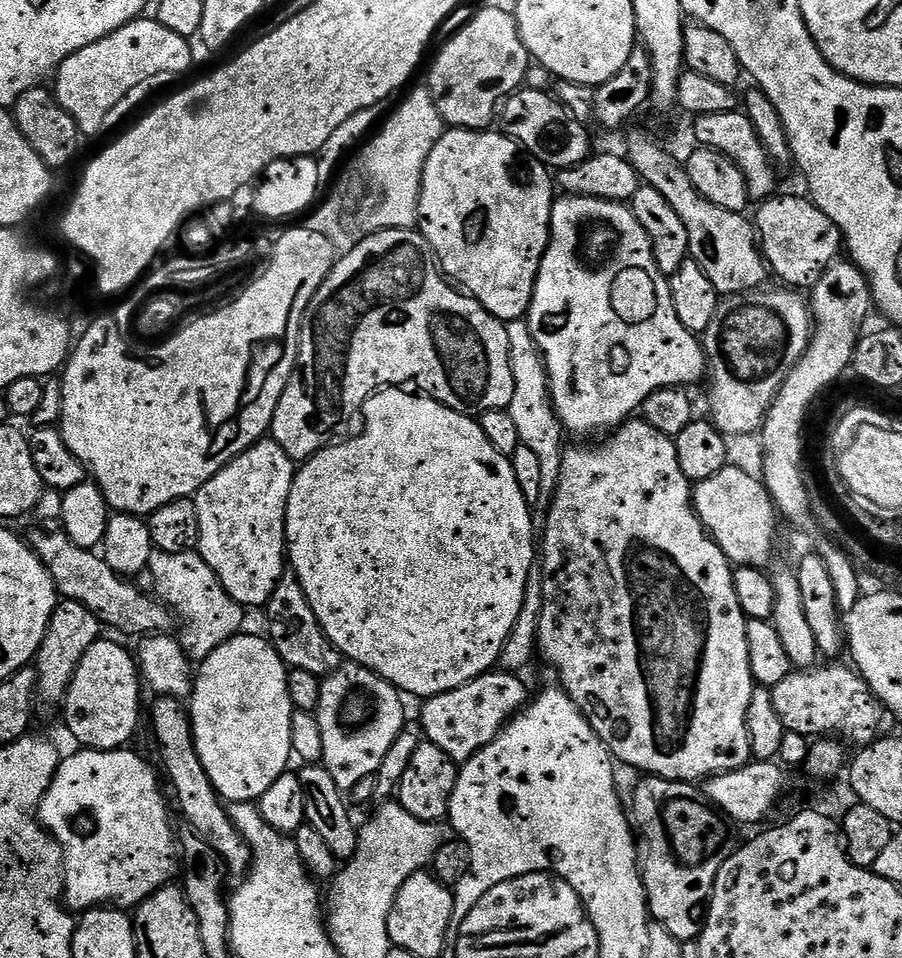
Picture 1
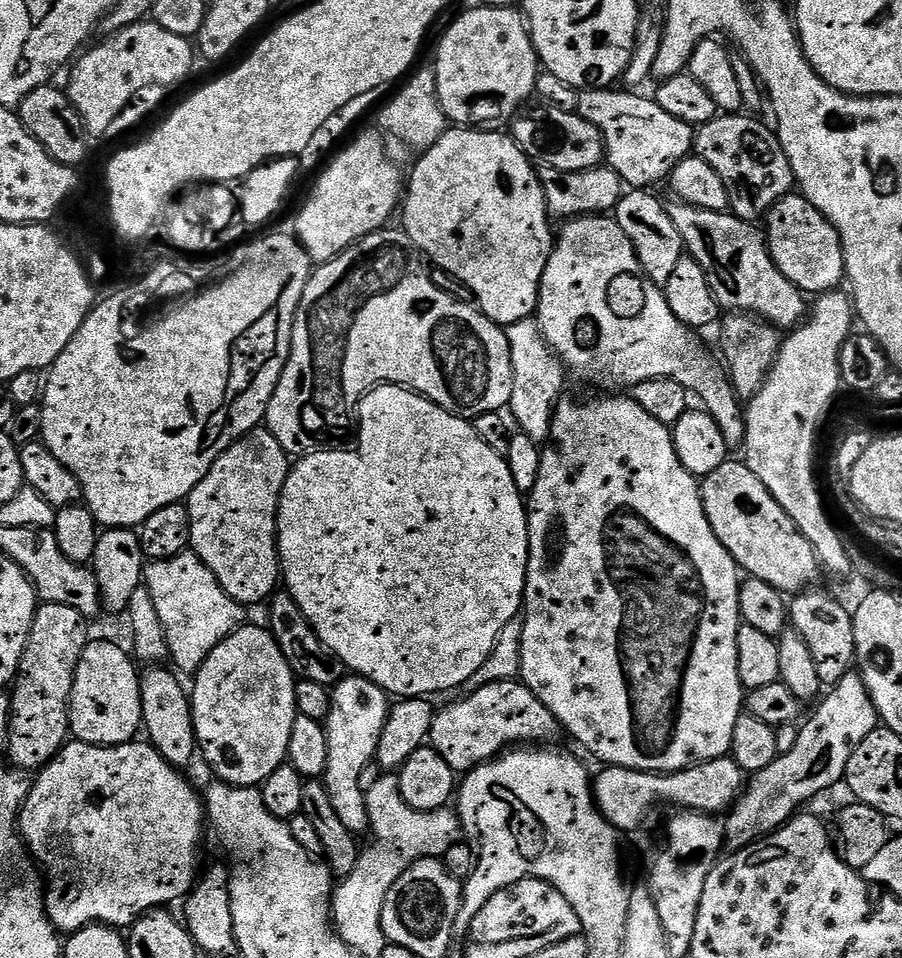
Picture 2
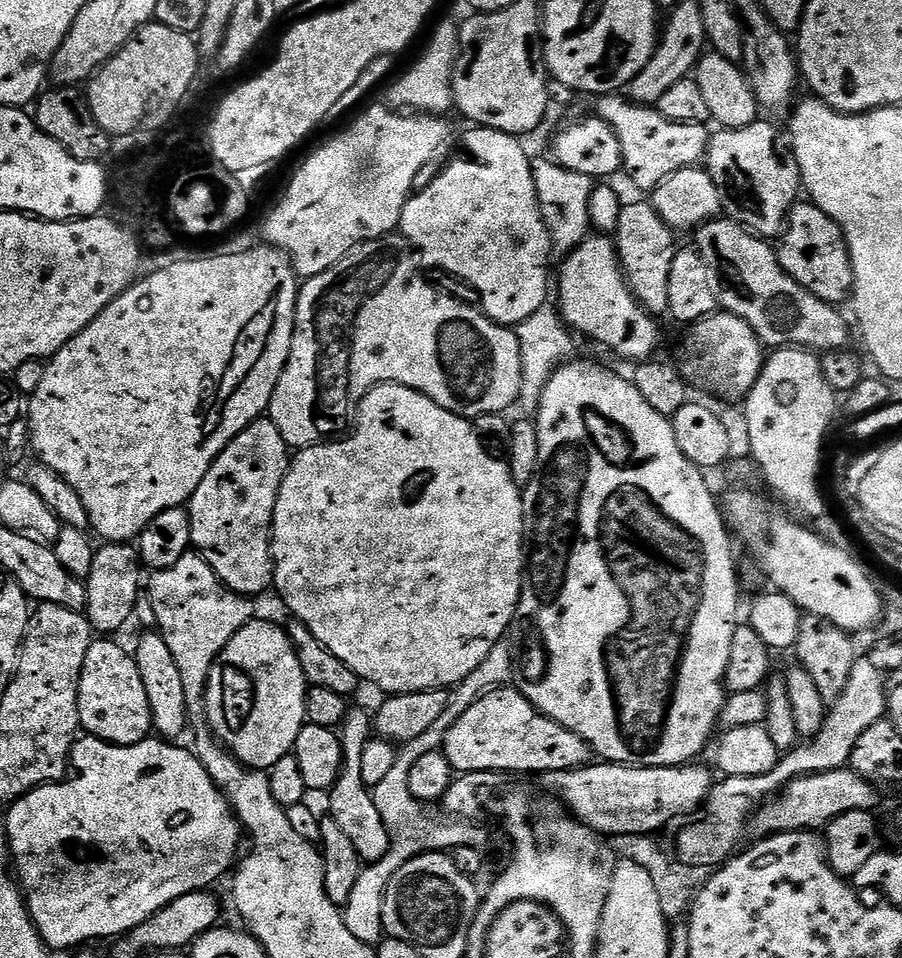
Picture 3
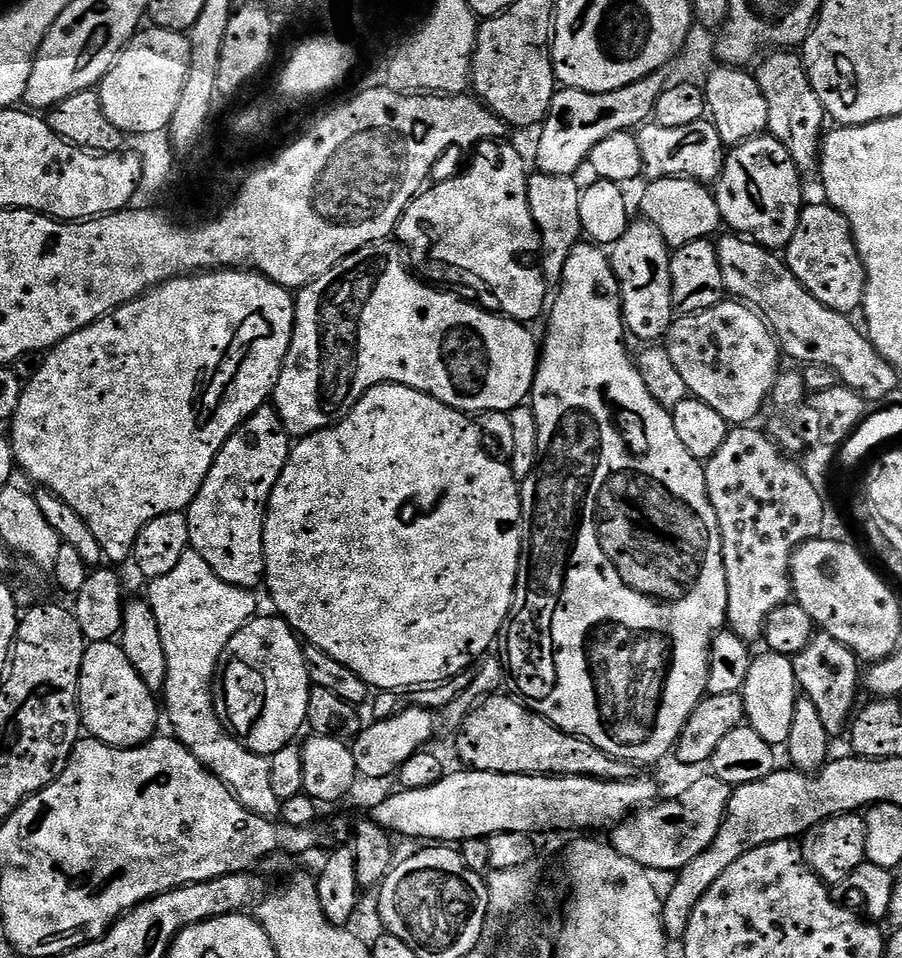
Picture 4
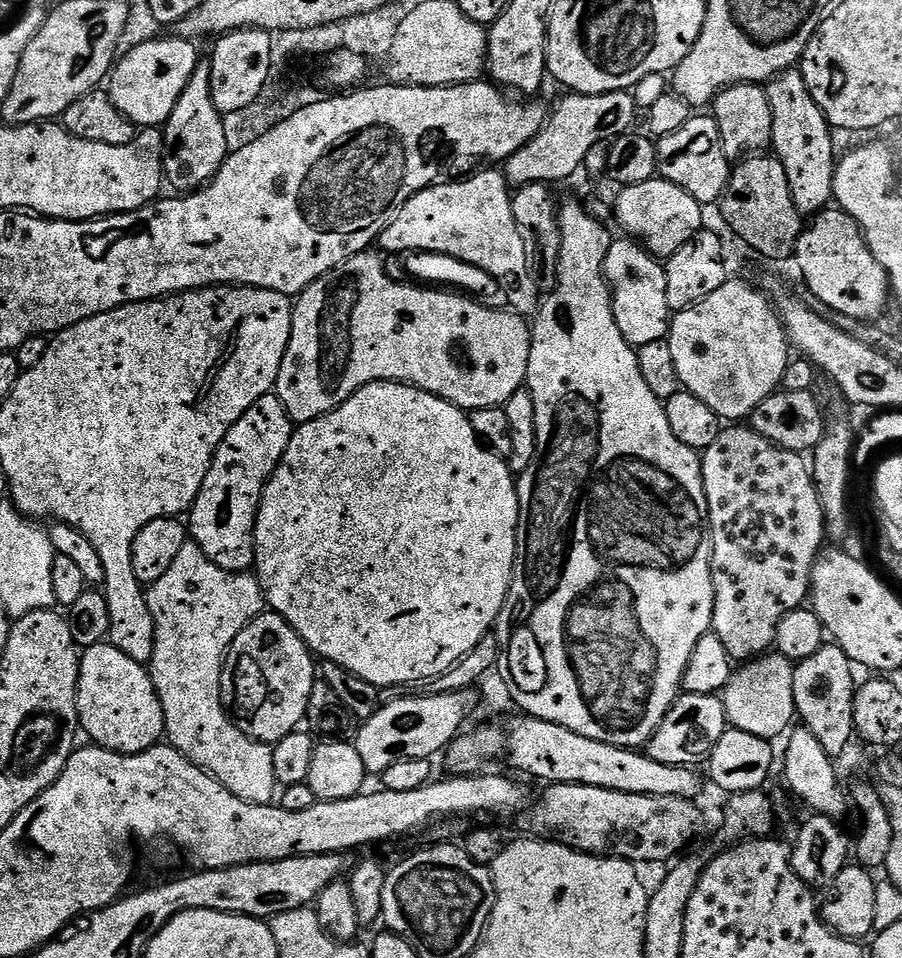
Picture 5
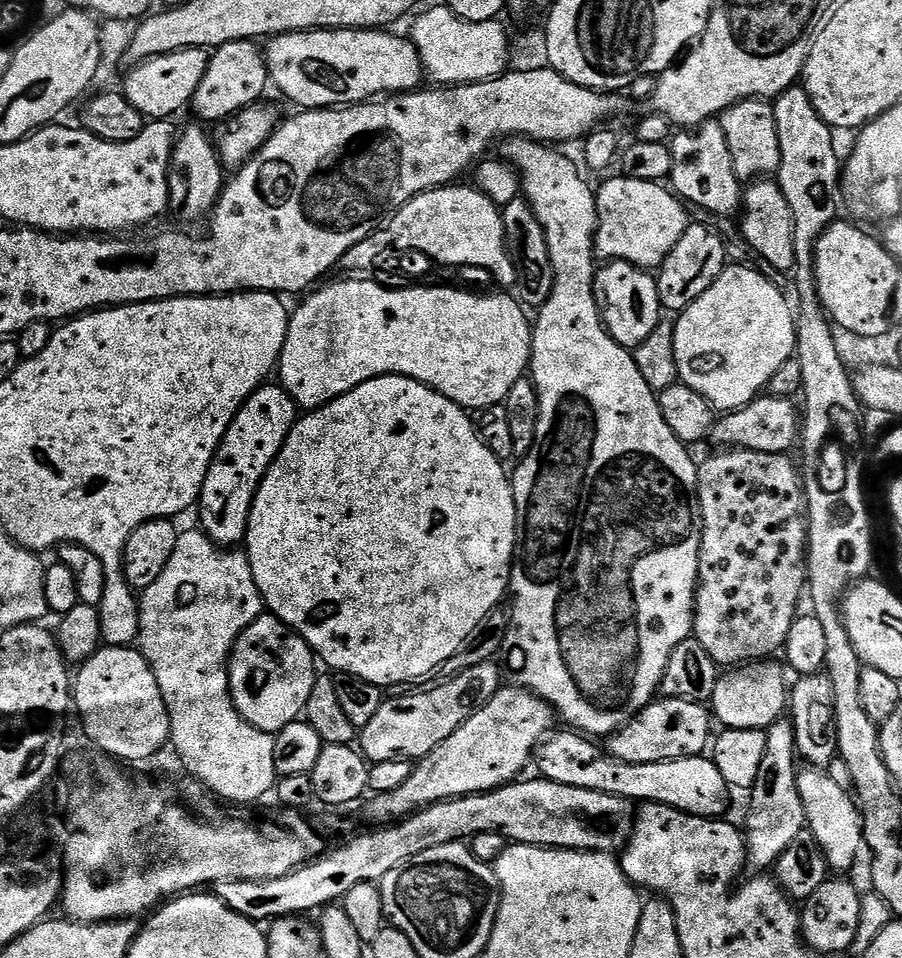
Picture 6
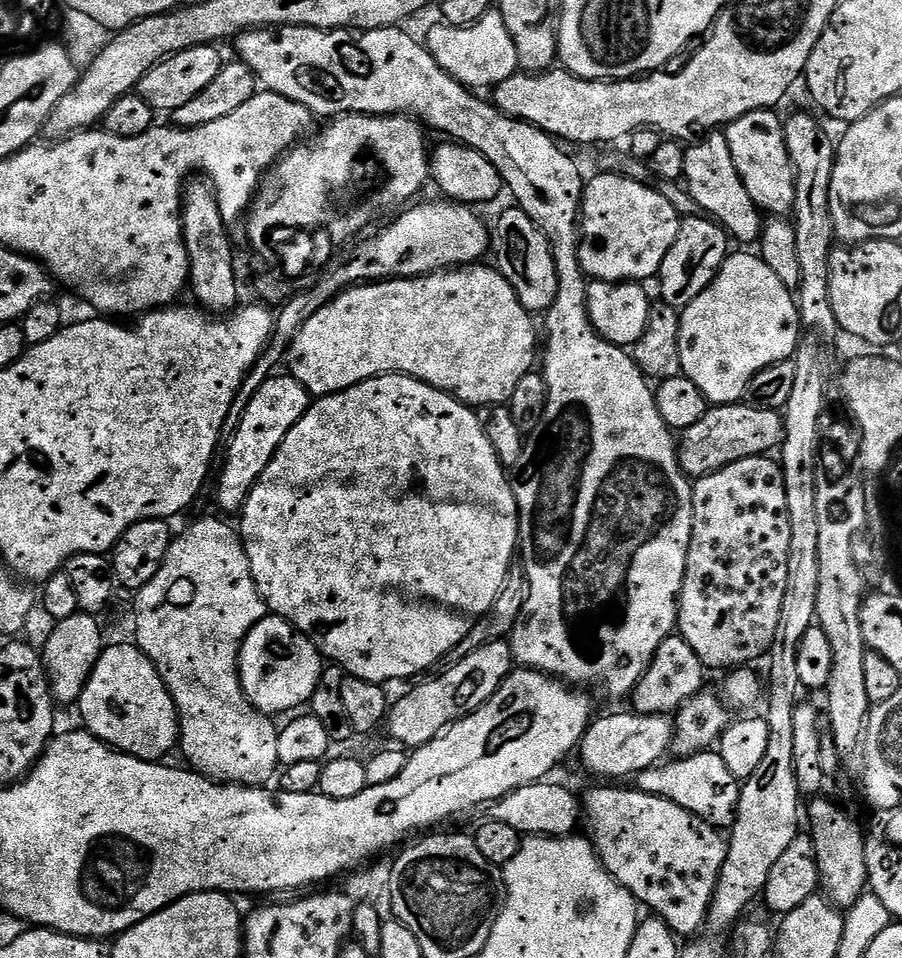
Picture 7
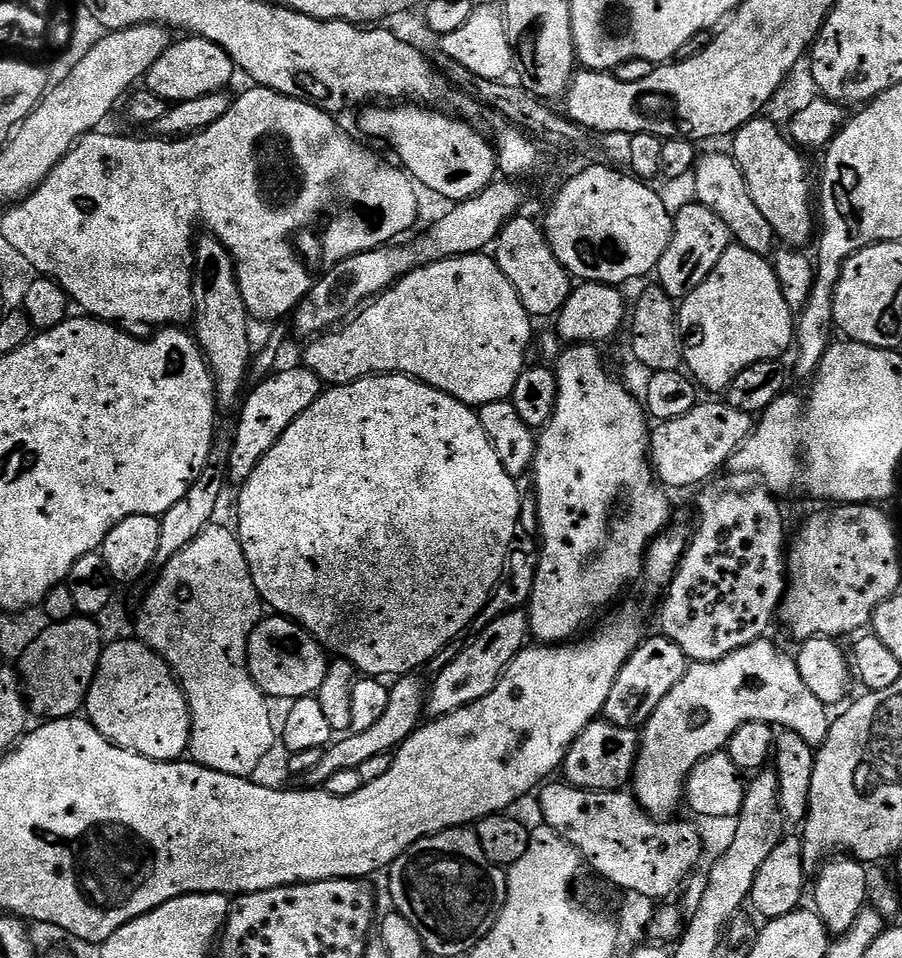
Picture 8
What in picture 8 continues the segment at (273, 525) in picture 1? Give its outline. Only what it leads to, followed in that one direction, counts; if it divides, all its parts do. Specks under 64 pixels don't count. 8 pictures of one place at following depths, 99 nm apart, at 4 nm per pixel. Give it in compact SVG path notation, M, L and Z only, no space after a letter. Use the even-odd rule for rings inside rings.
M303 366L284 368L272 373L266 380L255 385L256 389L249 391L243 397L242 407L239 409L240 421L234 424L236 429L236 444L230 454L227 479L239 486L250 478L250 474L258 466L258 462L282 438L282 434L298 417L320 397L322 381Z

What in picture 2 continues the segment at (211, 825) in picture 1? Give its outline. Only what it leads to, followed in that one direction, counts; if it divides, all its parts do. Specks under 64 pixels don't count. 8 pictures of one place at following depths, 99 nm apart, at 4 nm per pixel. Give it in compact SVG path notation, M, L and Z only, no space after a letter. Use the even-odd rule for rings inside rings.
M164 666L149 667L140 681L142 694L142 714L144 715L143 731L148 731L147 739L166 758L166 762L177 770L187 769L192 759L197 759L198 745L196 731L192 721L192 702L187 687L180 685L181 677L175 671L167 672Z

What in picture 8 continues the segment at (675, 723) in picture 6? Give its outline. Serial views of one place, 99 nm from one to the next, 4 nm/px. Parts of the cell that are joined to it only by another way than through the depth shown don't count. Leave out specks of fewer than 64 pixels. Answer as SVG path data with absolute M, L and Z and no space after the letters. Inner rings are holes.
M603 718L593 720L569 746L562 765L563 779L575 788L585 788L595 792L615 792L623 789L633 779L640 739L635 728L609 724Z

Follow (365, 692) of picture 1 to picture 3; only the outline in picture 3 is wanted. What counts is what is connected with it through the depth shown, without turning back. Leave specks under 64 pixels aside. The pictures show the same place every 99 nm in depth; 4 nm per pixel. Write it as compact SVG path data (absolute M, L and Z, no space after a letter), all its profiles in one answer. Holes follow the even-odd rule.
M353 707L344 715L344 722L338 729L340 737L340 776L336 785L327 793L330 818L338 822L338 830L350 838L354 850L360 855L365 865L376 864L388 853L392 845L386 826L382 822L382 814L378 814L378 806L374 806L374 798L369 785L362 782L362 750L366 750L368 741L374 736L374 720L362 709Z

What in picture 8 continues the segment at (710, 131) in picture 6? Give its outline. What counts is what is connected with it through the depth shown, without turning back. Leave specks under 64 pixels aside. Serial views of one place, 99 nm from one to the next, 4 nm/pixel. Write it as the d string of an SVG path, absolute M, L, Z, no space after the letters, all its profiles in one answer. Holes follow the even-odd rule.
M727 151L712 152L709 156L701 155L697 159L694 169L696 176L696 196L695 199L702 206L714 210L722 222L726 222L728 235L737 244L741 244L746 250L757 252L759 256L771 257L777 243L774 230L766 218L762 218L762 210L754 206L754 198L750 198L750 190L746 186L746 178L742 170L736 165Z

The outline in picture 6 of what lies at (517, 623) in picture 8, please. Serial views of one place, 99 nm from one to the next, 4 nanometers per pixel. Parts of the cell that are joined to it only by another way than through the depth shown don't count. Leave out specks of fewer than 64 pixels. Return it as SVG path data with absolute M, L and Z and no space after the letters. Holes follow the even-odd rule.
M489 662L470 666L470 670L457 672L445 684L429 692L412 692L409 696L385 699L383 706L370 718L370 722L358 732L358 748L369 765L378 762L411 760L419 762L429 756L458 726L467 722L474 713L502 686L502 668Z

